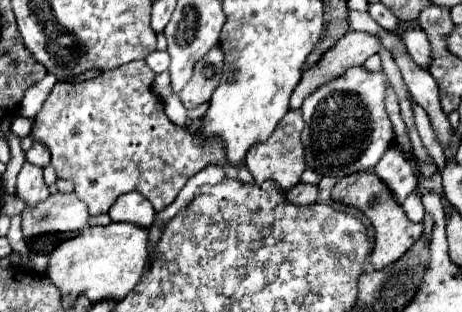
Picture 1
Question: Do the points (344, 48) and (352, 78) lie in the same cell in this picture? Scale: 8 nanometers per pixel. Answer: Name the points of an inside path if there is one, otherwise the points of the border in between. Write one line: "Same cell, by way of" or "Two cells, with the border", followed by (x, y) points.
Two cells, with the border (300, 110), (304, 100), (309, 95), (312, 95), (312, 92), (320, 89), (324, 84), (337, 79), (347, 69), (363, 66)

